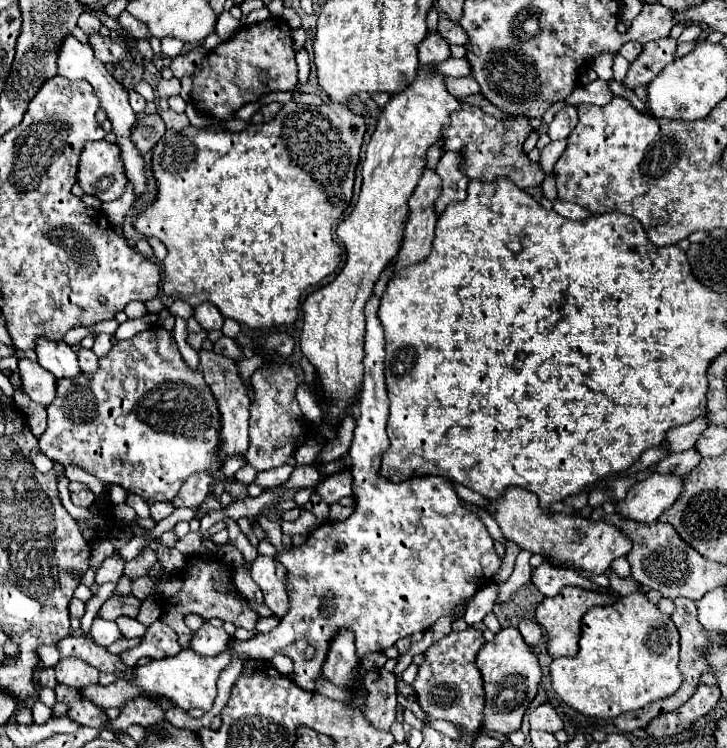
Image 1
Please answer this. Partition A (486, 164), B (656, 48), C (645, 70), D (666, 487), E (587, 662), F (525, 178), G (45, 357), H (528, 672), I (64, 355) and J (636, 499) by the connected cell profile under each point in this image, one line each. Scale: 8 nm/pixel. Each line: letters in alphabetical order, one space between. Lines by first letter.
A F
B C
D J
E
G I
H

